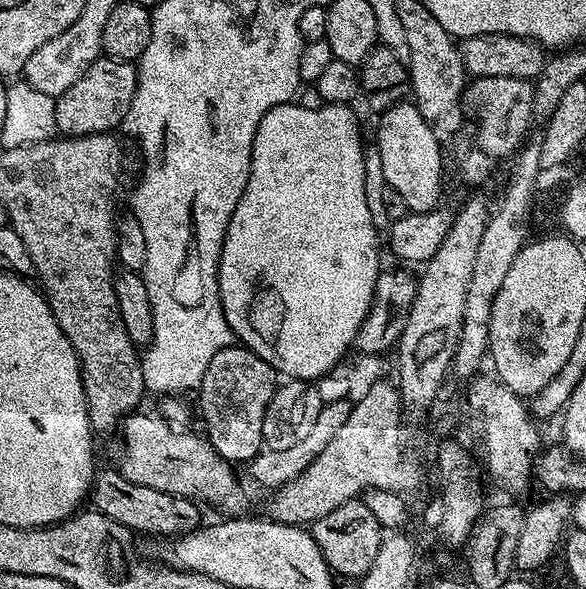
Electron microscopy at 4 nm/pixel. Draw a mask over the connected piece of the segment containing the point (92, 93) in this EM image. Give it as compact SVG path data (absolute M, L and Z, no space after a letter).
M101 58L85 70L78 82L70 86L60 96L55 97L56 102L56 130L61 137L76 136L98 136L111 133L112 128L119 129L124 123L126 114L130 110L130 102L136 93L136 77L138 68L135 63L127 60L113 60L111 58Z

